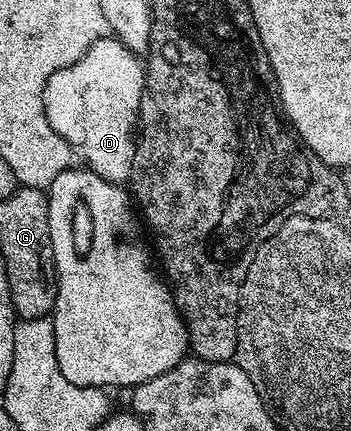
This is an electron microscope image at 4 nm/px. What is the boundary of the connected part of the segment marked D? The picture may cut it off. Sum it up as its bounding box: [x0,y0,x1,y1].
[51,35,146,184]

